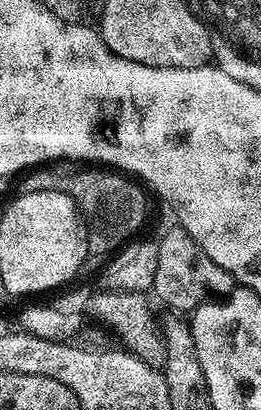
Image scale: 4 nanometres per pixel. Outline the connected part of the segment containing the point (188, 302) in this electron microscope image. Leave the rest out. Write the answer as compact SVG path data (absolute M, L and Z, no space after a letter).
M174 228L164 238L158 239L157 280L153 291L154 297L164 302L171 310L193 312L201 304L212 300L222 300L237 289L235 278L221 264L215 263L205 248L189 236L182 228Z

